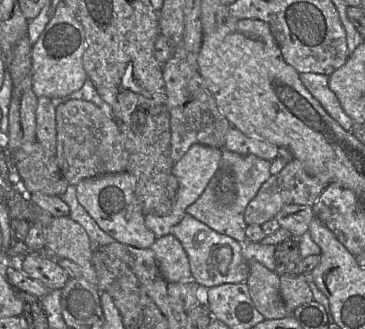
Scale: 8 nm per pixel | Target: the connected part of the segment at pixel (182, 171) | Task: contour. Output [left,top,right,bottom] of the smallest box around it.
[144,144,222,238]

